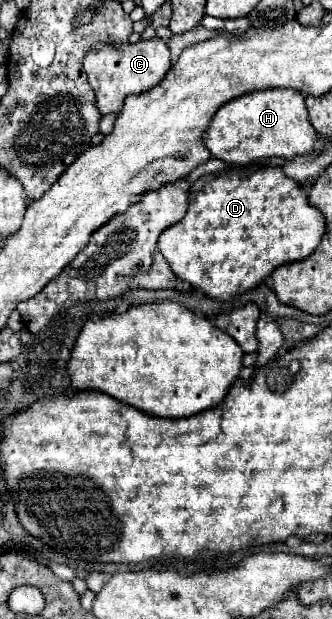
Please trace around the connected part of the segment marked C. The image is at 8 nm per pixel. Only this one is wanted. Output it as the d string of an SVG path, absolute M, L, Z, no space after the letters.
M158 36L150 40L140 40L138 44L124 44L124 42L94 44L84 56L84 70L96 94L96 106L100 114L112 112L118 114L128 94L142 94L160 84L160 80L170 70L170 50L166 42Z

